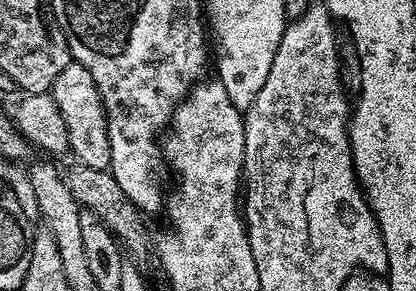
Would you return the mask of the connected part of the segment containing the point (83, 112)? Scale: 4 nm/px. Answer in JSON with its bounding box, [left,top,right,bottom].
[52,62,110,170]

